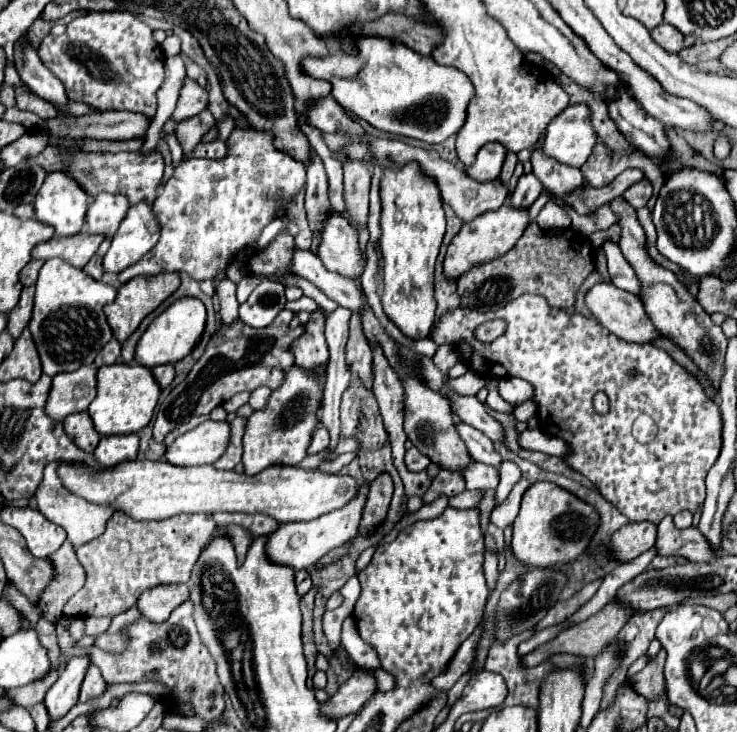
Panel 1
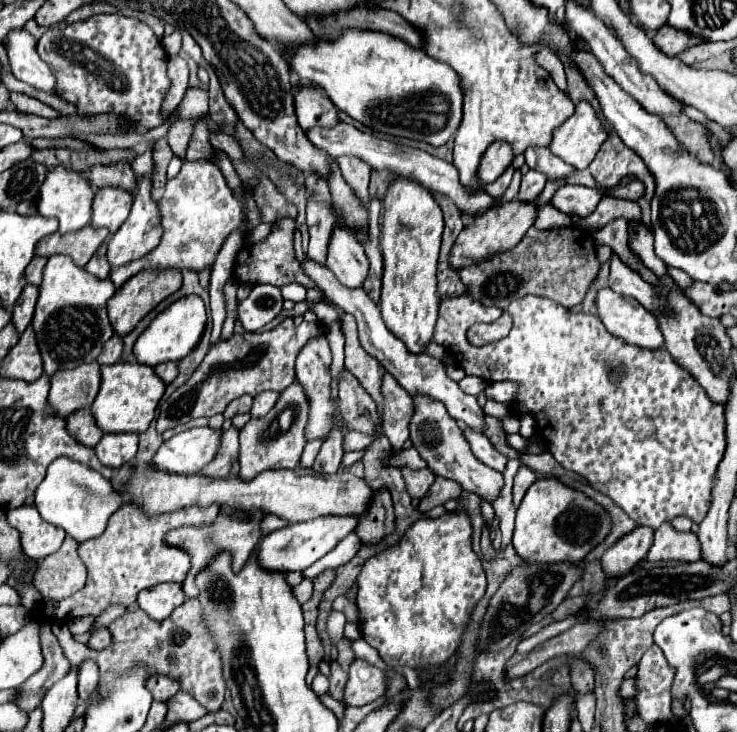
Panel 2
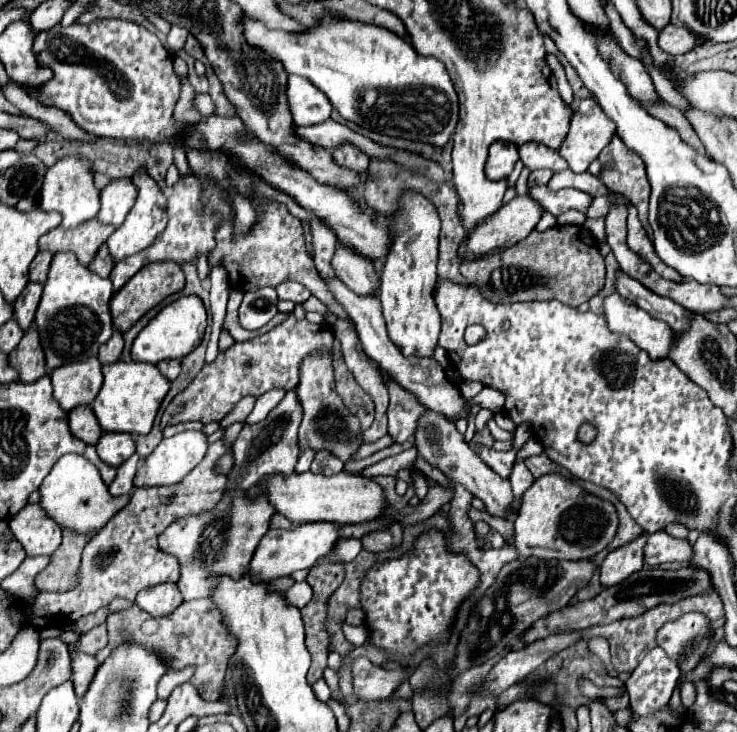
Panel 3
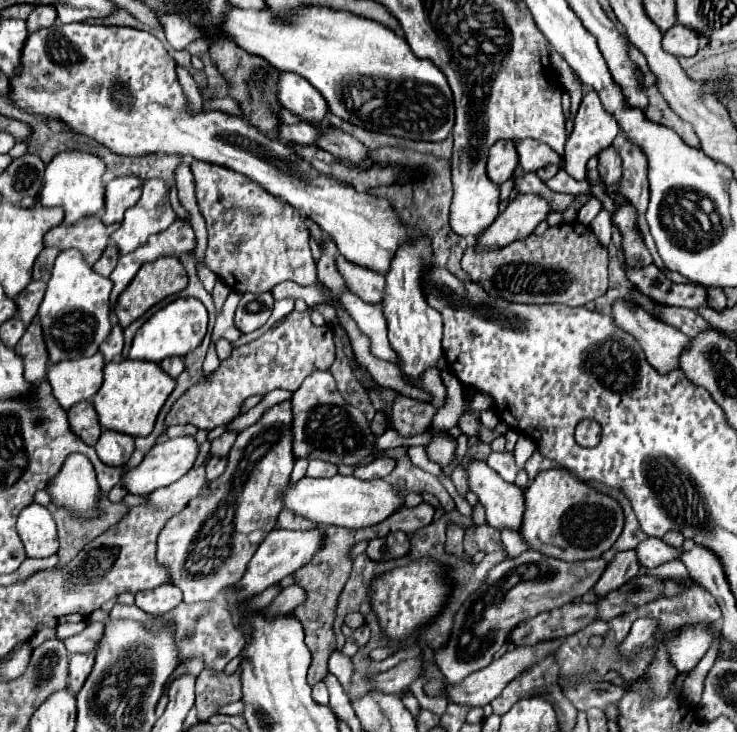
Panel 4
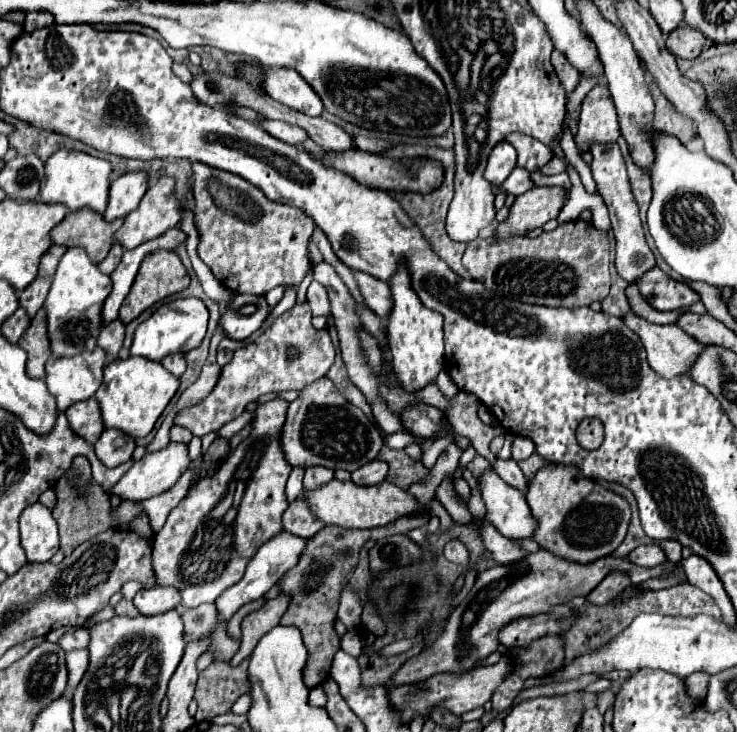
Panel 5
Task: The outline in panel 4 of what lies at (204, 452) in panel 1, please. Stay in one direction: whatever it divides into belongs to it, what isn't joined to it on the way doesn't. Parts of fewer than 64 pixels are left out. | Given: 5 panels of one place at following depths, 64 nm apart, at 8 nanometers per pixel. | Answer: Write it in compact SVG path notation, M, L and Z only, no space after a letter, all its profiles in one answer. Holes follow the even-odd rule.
M180 436L180 438L172 438L172 440L164 440L160 444L156 444L140 462L138 468L130 470L124 476L124 486L130 494L148 494L160 486L168 486L176 480L180 480L196 462L200 454L200 446L196 442L194 436Z

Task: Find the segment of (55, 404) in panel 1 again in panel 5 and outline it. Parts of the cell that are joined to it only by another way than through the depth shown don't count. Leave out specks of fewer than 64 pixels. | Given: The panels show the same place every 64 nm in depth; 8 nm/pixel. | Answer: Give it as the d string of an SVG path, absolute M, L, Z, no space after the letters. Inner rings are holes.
M98 346L88 354L50 360L46 364L46 384L58 408L66 410L74 402L92 398L102 384L104 364L106 352Z

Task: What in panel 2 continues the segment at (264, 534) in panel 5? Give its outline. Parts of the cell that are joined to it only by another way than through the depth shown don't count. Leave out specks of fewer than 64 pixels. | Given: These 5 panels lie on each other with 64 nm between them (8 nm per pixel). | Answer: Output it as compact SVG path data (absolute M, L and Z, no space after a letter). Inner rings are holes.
M294 380L286 390L280 392L276 406L264 418L250 418L250 422L240 430L240 478L250 480L256 474L270 468L296 468L300 464L300 454L306 446L304 430L308 424L308 396L304 394L304 386ZM278 424L276 434L268 434L270 426ZM222 508L222 512L218 514L218 518L216 518L216 522L212 526L208 526L208 528L192 528L192 526L176 528L166 536L166 542L172 542L174 546L180 546L182 550L188 550L188 554L192 556L192 570L188 572L188 576L186 576L186 580L182 584L186 596L192 596L192 598L198 596L198 588L194 586L194 576L212 560L212 554L216 554L220 550L228 550L232 554L232 570L236 572L246 564L248 556L258 546L258 542L262 538L262 534L258 530L258 522L260 522L260 518L264 514L262 512L252 512L250 514L250 524L240 524L238 520L230 518L230 514L232 514L232 510Z

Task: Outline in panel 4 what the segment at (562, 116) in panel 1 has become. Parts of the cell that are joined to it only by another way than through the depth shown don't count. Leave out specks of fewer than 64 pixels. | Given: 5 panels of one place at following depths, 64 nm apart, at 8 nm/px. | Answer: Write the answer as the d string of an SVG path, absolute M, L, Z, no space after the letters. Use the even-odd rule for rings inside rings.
M588 92L582 98L580 110L574 118L574 130L566 140L566 148L564 148L564 170L568 174L572 174L572 178L582 180L586 176L586 162L590 158L594 158L596 154L600 154L600 150L608 148L612 144L612 140L618 134L618 122L614 120L612 114L608 114L600 102L600 98L596 96L596 92Z

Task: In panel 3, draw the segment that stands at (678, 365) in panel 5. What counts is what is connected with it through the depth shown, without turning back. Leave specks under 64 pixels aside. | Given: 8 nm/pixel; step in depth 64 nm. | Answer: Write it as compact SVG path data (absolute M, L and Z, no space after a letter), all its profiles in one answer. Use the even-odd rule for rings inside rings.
M614 292L604 298L604 316L614 334L628 336L652 358L658 360L668 356L674 332L668 324L652 318L646 310L640 310L636 304L620 298L620 294Z

